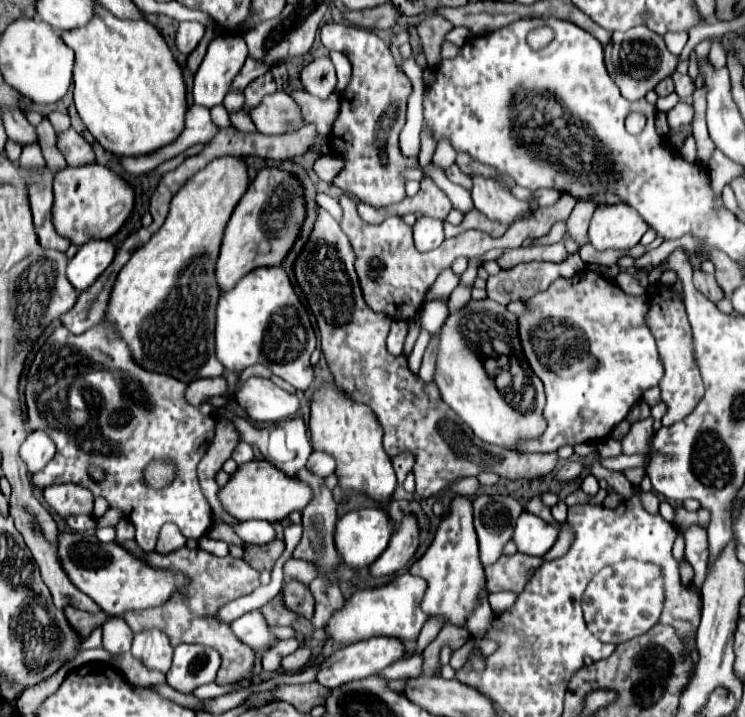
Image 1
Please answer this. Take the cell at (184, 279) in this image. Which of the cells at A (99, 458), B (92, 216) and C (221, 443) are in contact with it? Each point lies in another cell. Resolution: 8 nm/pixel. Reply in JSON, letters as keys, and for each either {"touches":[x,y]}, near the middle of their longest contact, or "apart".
{"A":{"touches":[134,358]},"B":"apart","C":"apart"}

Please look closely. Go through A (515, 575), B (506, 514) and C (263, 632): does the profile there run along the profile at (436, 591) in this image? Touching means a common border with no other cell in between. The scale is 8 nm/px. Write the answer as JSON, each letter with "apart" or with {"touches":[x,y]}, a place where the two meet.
{"A":{"touches":[485,578]},"B":{"touches":[476,534]},"C":"apart"}

